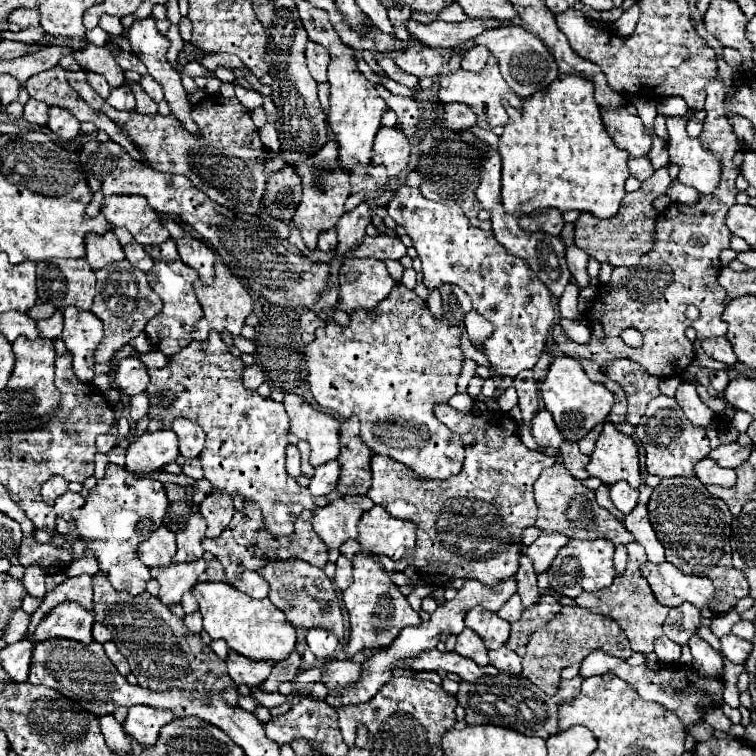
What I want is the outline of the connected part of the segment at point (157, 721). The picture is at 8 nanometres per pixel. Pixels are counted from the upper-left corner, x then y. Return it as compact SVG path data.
M133 705L133 707L129 707L127 723L123 723L123 729L143 749L149 749L155 745L161 727L171 723L171 721L173 721L173 717L169 717L169 713L161 713L161 709L149 709L145 705Z

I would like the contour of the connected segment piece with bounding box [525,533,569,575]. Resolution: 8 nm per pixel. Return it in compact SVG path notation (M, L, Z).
M541 533L541 537L533 543L533 545L529 545L527 549L525 549L525 553L527 553L527 557L531 559L531 563L533 563L533 569L535 569L535 573L539 575L539 573L545 573L549 567L551 567L551 563L553 563L553 559L557 557L557 553L559 553L559 549L563 547L563 545L567 545L569 543L569 539L567 537L561 537L561 535L543 535Z

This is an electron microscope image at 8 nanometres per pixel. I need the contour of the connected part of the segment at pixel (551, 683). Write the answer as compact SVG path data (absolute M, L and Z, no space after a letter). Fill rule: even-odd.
M563 607L549 623L545 623L531 635L527 655L523 657L521 675L539 689L543 689L549 697L553 697L559 689L561 669L571 663L581 663L593 651L603 651L621 659L629 659L633 655L629 641L625 641L623 631L617 623L607 621L607 617L597 617L595 613L589 613L583 607Z

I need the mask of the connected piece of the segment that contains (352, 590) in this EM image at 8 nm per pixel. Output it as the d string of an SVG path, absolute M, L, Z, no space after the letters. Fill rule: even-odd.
M367 553L353 557L353 583L343 591L343 603L347 607L351 623L351 635L345 645L349 659L363 649L385 649L397 639L401 629L421 625L419 613L411 609L407 599L399 593L399 587L391 583L389 573Z

